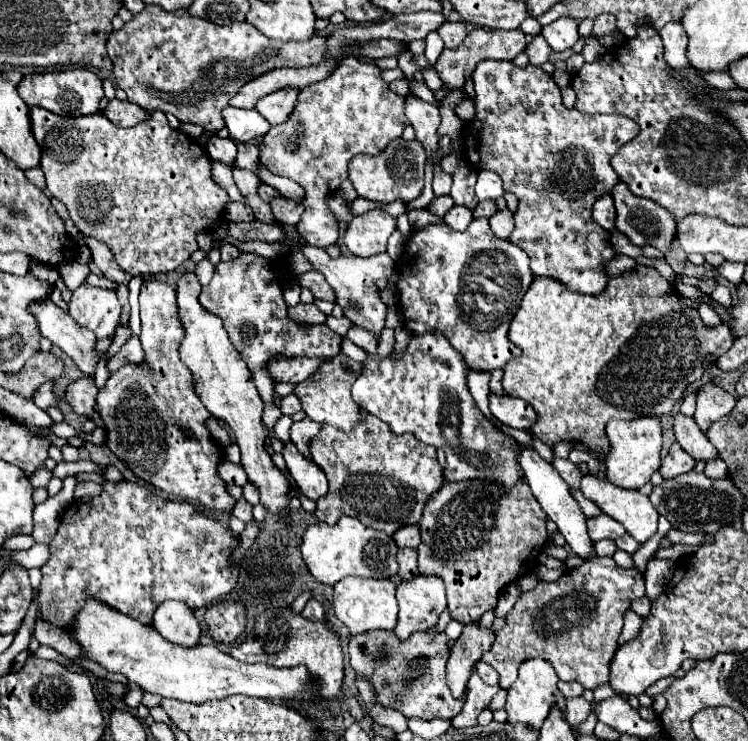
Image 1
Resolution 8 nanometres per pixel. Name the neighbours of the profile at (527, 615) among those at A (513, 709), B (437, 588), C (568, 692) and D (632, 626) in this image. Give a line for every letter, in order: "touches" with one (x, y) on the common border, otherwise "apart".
A: touches (531, 658)
B: apart
C: touches (575, 681)
D: touches (622, 626)

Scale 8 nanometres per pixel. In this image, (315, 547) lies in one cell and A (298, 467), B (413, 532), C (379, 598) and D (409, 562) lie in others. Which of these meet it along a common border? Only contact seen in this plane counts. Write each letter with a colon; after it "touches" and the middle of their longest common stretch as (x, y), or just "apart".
A: apart
B: touches (395, 542)
C: touches (364, 577)
D: touches (397, 563)

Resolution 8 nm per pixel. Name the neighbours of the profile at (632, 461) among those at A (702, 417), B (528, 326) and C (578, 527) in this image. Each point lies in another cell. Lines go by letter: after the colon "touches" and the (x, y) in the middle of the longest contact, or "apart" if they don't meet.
A: apart
B: touches (625, 419)
C: apart

